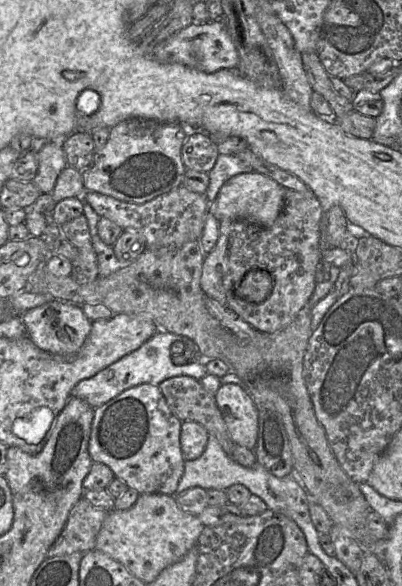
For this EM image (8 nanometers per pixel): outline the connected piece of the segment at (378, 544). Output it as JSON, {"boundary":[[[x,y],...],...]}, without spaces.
{"boundary":[[[201,240],[184,244],[176,252],[157,255],[149,248],[145,248],[139,257],[108,276],[99,276],[96,280],[86,284],[77,283],[71,276],[57,277],[47,269],[47,260],[44,259],[29,277],[23,291],[52,295],[56,300],[70,302],[76,305],[103,304],[114,314],[138,315],[151,319],[159,328],[173,334],[182,335],[194,341],[203,356],[207,359],[220,359],[226,362],[248,389],[254,403],[270,402],[281,415],[285,426],[293,457],[293,470],[309,496],[319,503],[334,524],[343,527],[366,550],[373,552],[379,559],[384,560],[385,540],[376,540],[367,528],[366,518],[370,506],[362,494],[359,484],[355,483],[341,468],[332,449],[329,446],[324,428],[318,422],[312,401],[308,394],[303,377],[303,360],[308,341],[312,335],[311,317],[312,308],[308,303],[299,311],[294,320],[284,329],[270,334],[260,334],[252,341],[246,342],[225,328],[214,318],[206,308],[205,294],[201,288],[200,278],[202,265],[206,254],[201,248]]]}

